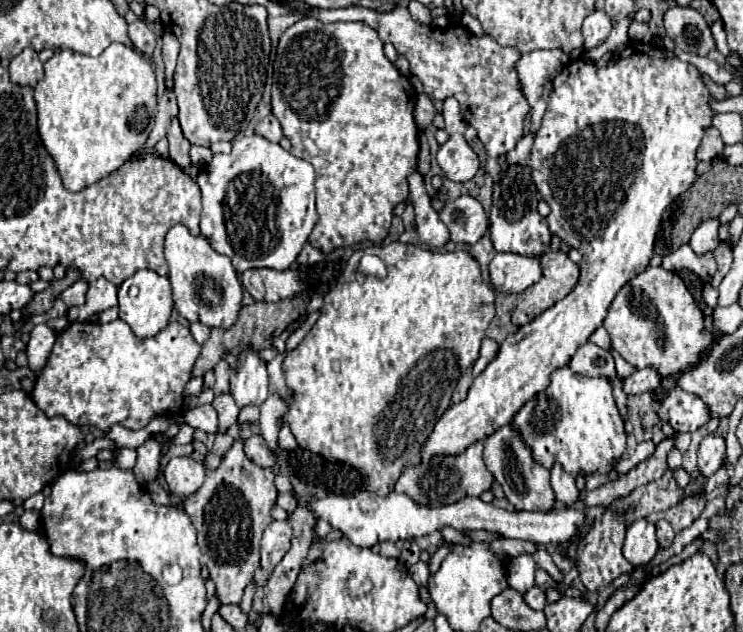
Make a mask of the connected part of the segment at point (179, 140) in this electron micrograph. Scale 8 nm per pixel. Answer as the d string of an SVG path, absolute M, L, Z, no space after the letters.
M177 117L171 121L171 127L169 127L169 131L167 131L167 139L169 139L169 159L171 159L171 161L175 161L181 169L197 167L197 165L191 161L191 157L189 157L191 143L183 137Z

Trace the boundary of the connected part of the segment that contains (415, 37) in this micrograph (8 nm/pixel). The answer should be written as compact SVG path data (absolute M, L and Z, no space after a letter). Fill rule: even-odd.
M359 5L345 7L345 9L315 9L313 17L321 19L323 23L361 21L361 23L373 27L383 43L393 43L397 53L407 57L407 61L411 63L411 73L415 77L419 77L419 81L423 83L423 93L427 97L439 99L439 101L445 101L447 97L455 97L461 103L465 121L477 129L477 137L483 141L489 157L507 155L509 151L515 149L515 143L523 137L523 121L525 121L525 115L529 113L529 103L521 91L521 83L517 77L515 63L521 59L521 53L515 47L501 47L489 35L477 37L471 31L467 31L465 27L441 29L441 27L433 27L433 25L421 25L421 23L413 21L407 7L403 7L403 5L395 5L387 13L381 13L377 9L359 7Z

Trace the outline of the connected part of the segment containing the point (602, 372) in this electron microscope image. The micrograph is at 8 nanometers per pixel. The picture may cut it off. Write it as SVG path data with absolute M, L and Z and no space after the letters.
M591 341L577 349L577 353L569 361L569 367L573 373L587 377L615 377L613 355Z

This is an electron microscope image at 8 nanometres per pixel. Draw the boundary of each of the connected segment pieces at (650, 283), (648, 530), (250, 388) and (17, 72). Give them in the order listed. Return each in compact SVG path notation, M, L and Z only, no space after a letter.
M647 267L643 273L639 273L635 279L631 279L627 285L621 287L621 291L617 293L617 297L613 299L609 313L603 321L603 327L607 329L613 349L633 367L641 369L641 367L657 367L657 371L661 371L661 375L675 375L685 371L687 367L691 367L693 363L699 361L699 357L703 355L705 349L709 349L713 345L713 333L703 331L703 313L697 307L693 295L689 293L689 289L685 287L683 279L673 273L673 271L665 271L661 267Z
M637 519L627 527L623 555L631 565L647 565L659 551L655 539L655 525L647 519Z
M245 351L237 357L237 373L231 375L231 395L239 409L261 405L269 395L269 379L259 353Z
M25 47L15 59L9 63L9 73L13 83L17 85L31 85L35 87L37 81L43 79L43 63L37 57L37 51L31 47Z

